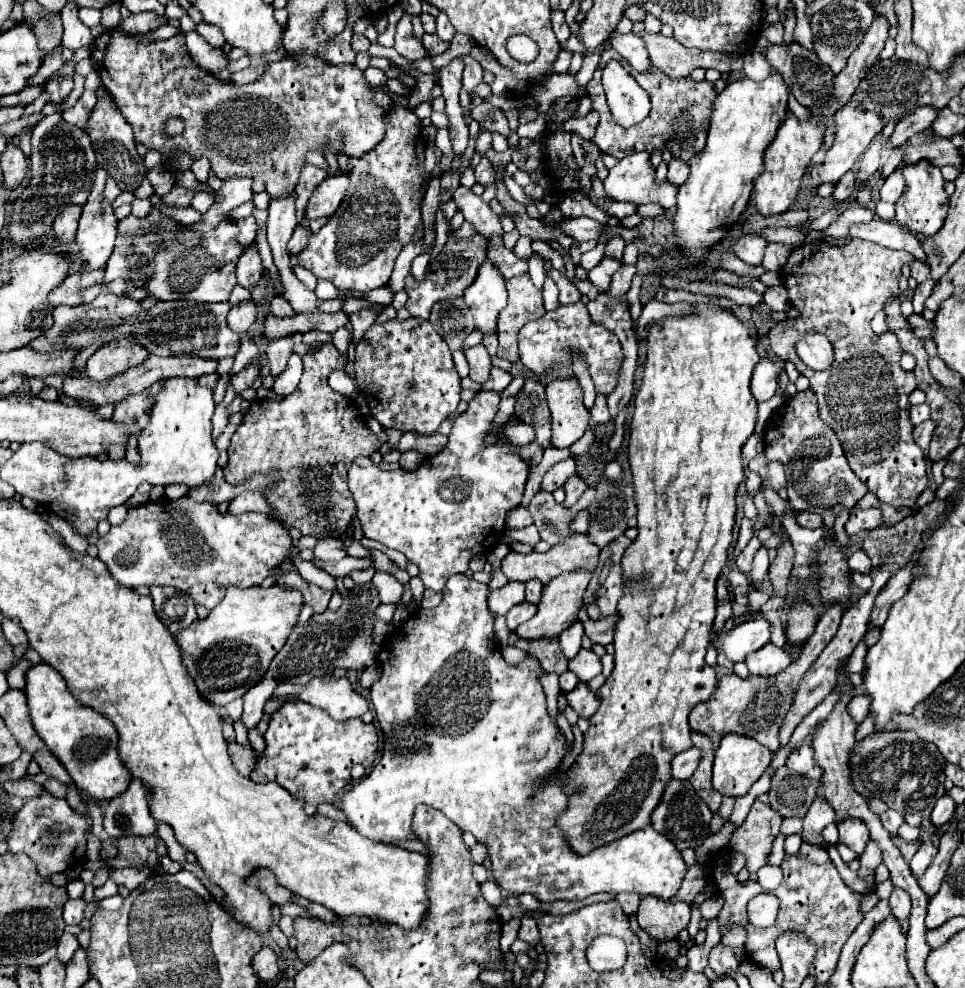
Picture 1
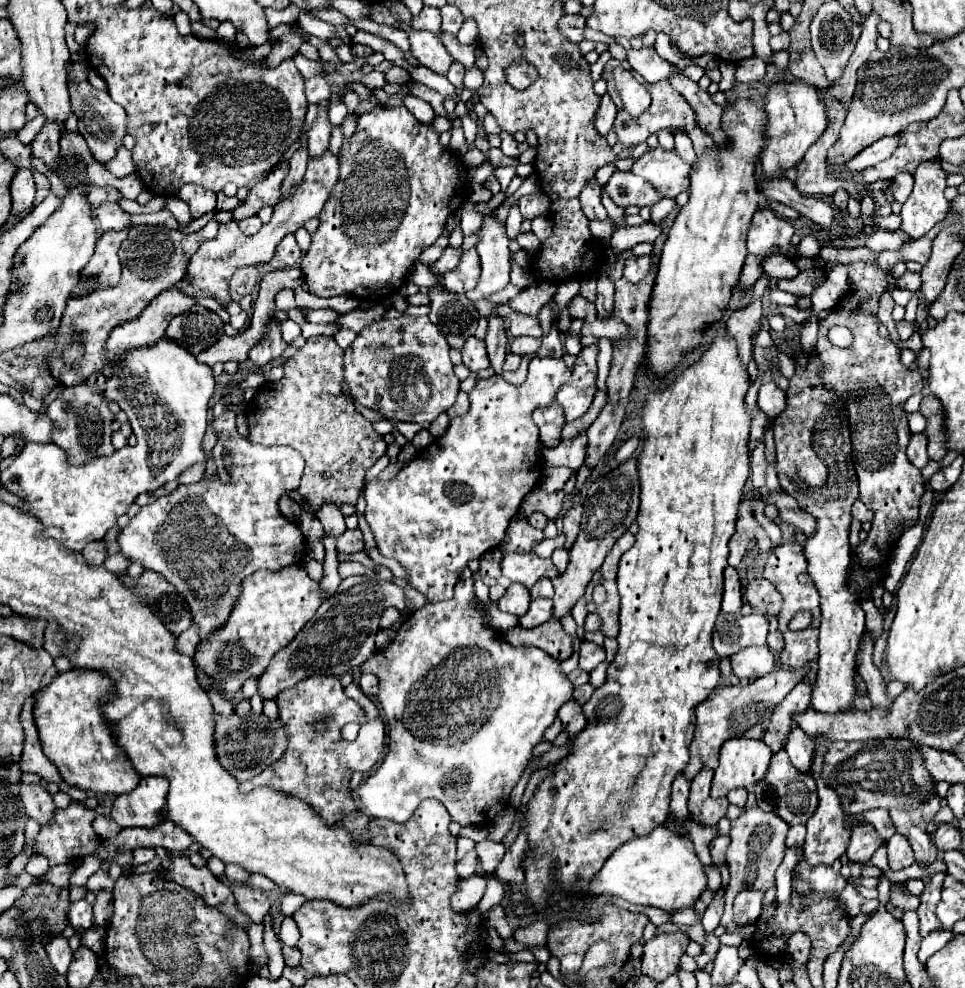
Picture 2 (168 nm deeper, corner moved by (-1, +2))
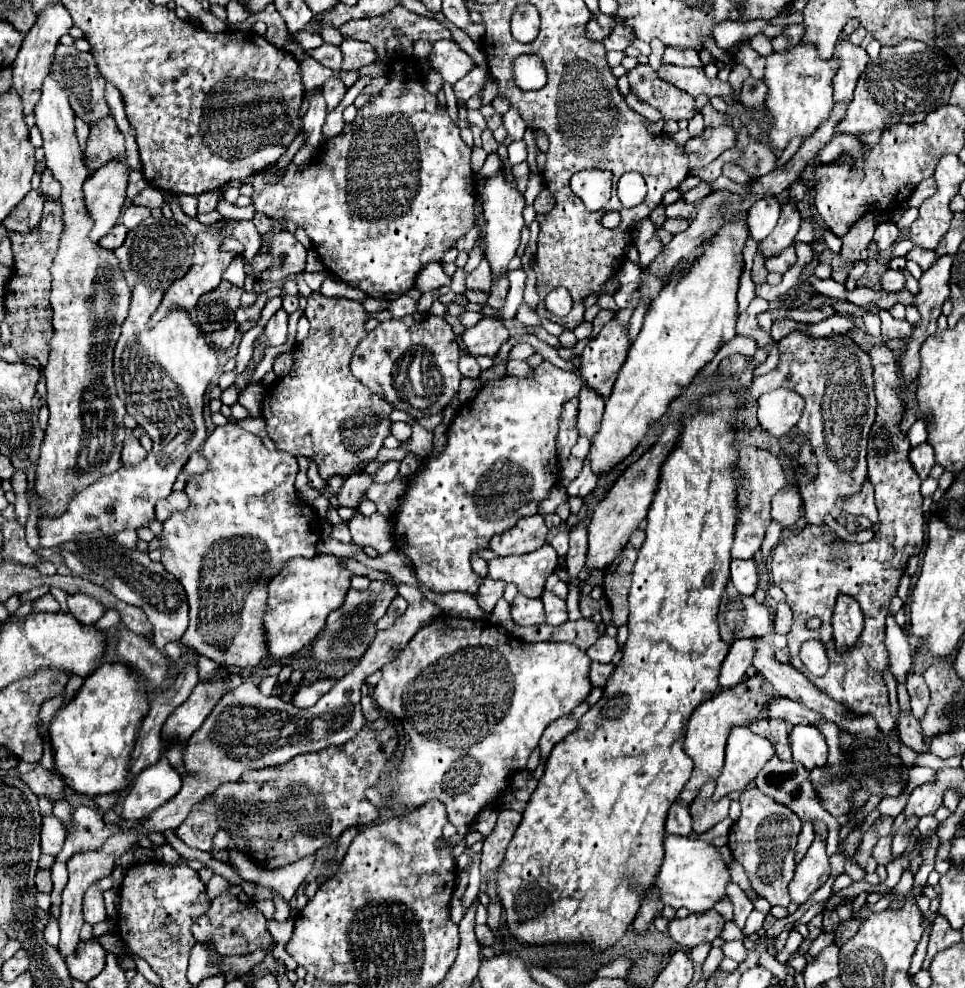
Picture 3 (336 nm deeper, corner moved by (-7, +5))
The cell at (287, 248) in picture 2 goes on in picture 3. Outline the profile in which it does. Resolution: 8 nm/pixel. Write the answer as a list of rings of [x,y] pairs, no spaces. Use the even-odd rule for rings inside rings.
[[[278,232],[272,238],[270,254],[256,256],[252,266],[248,266],[248,274],[256,280],[280,280],[290,274],[304,272],[306,264],[306,248],[294,238],[290,232]]]

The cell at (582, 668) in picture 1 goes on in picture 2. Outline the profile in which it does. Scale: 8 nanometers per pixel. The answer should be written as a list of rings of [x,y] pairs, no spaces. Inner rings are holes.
[[[588,641],[580,643],[580,667],[584,671],[596,669],[604,659],[606,659],[606,655],[604,655],[602,645],[594,645],[594,643],[588,643]]]

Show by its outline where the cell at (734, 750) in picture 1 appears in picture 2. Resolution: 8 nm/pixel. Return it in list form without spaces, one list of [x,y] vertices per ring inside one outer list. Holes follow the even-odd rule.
[[[728,739],[720,749],[720,765],[712,779],[712,797],[724,797],[730,789],[752,787],[768,771],[772,749],[756,739]]]

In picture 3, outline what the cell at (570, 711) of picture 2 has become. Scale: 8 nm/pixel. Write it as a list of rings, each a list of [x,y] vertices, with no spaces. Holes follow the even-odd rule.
[[[570,714],[554,720],[554,724],[550,724],[546,728],[546,732],[542,734],[542,740],[540,740],[540,752],[542,752],[542,758],[548,758],[550,750],[554,748],[554,744],[558,744],[562,738],[566,738],[570,732],[574,732],[578,728],[578,720],[572,718]]]

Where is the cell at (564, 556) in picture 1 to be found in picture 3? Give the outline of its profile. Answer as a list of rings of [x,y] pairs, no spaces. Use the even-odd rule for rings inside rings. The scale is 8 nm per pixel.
[[[550,544],[522,554],[522,556],[504,556],[488,562],[488,576],[494,580],[514,582],[518,592],[528,598],[538,598],[544,590],[546,578],[558,566],[558,554]]]

